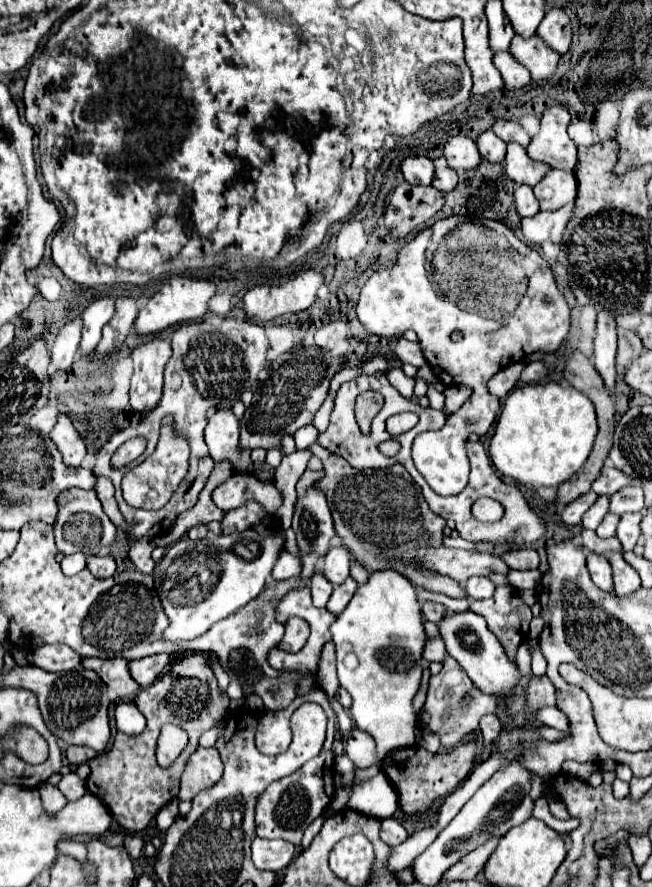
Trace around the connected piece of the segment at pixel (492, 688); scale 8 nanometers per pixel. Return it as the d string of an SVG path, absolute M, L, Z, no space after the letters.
M467 610L467 612L447 612L445 620L441 620L439 624L439 632L441 638L445 640L447 646L447 654L453 656L459 666L467 672L467 676L487 694L495 694L499 698L499 708L501 704L513 696L515 686L521 680L521 672L515 664L511 664L507 660L507 654L503 650L503 646L499 644L499 640L493 636L493 632L489 632L485 618L477 616L475 612Z

